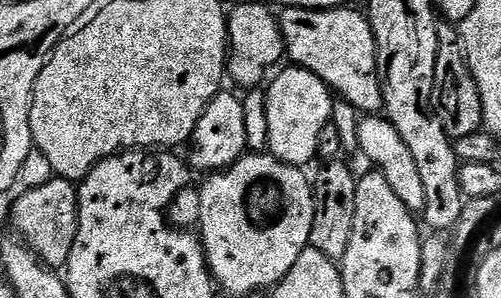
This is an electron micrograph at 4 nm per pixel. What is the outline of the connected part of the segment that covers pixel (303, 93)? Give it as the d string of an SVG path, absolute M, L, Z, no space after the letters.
M286 66L286 69L269 81L270 88L265 89L266 105L268 106L268 152L277 160L283 160L286 164L306 166L310 159L318 156L318 143L320 142L320 130L331 123L333 104L335 97L330 88L316 74L297 66Z

